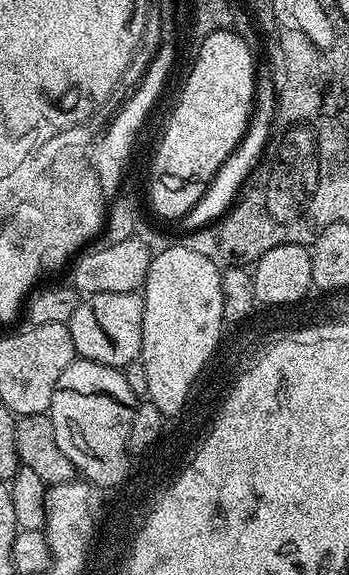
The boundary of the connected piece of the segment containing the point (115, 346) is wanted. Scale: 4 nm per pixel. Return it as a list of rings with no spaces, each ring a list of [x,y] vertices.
[[[93,292],[80,299],[69,325],[76,357],[92,360],[110,368],[124,369],[129,362],[140,359],[143,350],[143,319],[145,306],[139,292]]]

